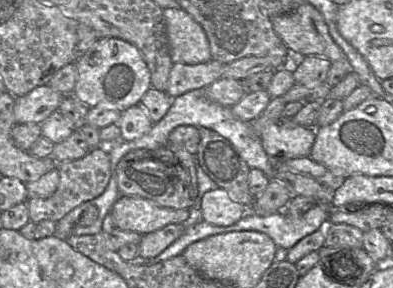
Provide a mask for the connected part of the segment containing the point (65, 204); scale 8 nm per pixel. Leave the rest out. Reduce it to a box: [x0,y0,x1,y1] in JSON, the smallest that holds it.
[28,145,111,222]

